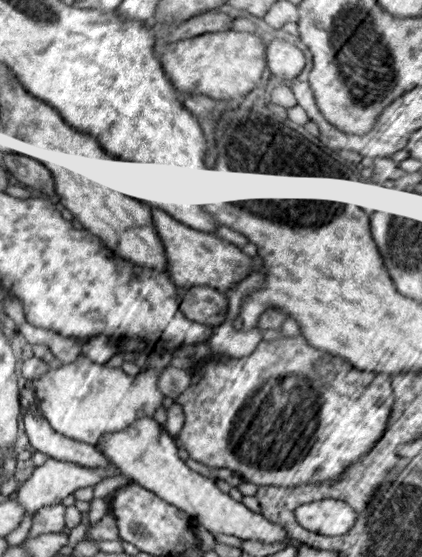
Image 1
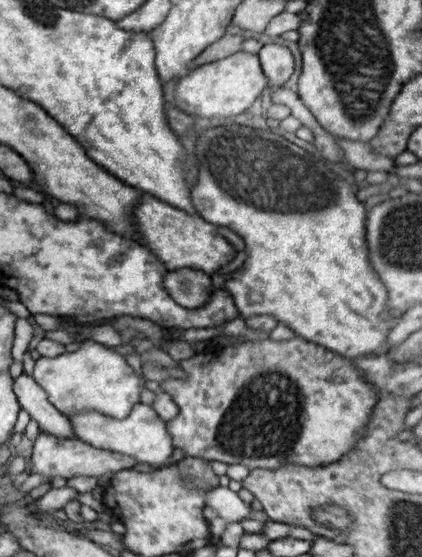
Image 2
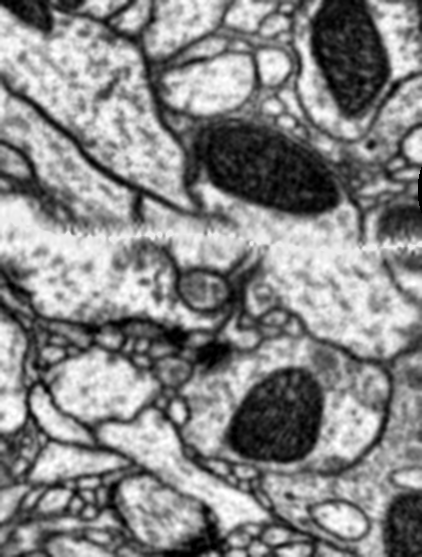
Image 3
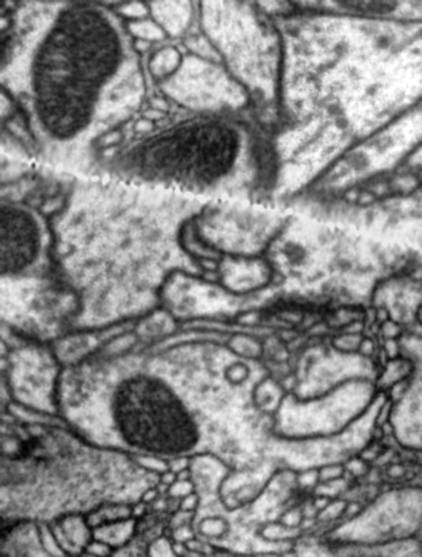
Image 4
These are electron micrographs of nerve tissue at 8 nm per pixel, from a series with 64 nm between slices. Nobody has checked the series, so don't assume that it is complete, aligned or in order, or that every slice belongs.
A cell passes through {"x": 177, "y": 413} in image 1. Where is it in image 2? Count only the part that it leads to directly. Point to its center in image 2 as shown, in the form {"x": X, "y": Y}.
{"x": 167, "y": 410}

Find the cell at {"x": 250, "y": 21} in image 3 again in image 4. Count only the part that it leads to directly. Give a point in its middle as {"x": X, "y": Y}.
{"x": 173, "y": 13}

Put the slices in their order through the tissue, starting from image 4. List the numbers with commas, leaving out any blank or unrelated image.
4, 2, 3, 1

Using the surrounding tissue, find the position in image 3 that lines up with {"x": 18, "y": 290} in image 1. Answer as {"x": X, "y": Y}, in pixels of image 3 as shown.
{"x": 23, "y": 282}

